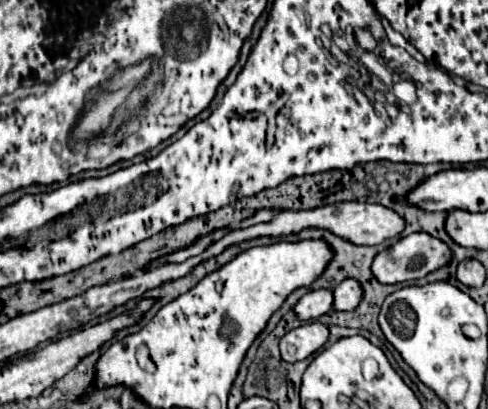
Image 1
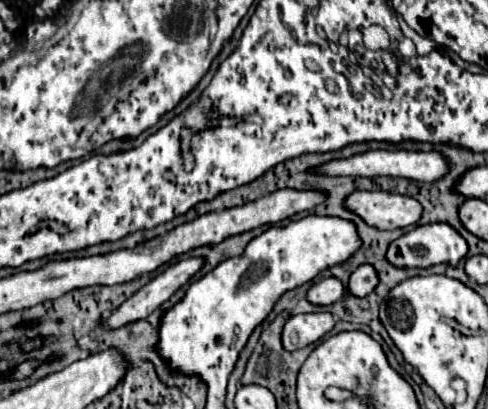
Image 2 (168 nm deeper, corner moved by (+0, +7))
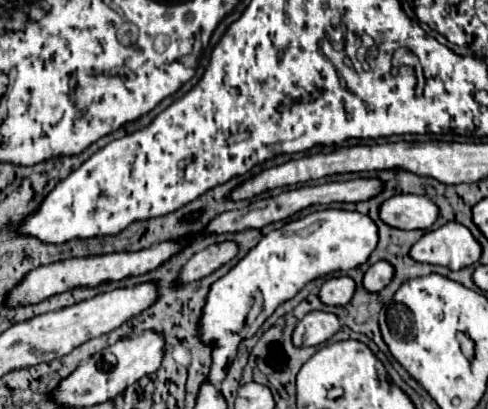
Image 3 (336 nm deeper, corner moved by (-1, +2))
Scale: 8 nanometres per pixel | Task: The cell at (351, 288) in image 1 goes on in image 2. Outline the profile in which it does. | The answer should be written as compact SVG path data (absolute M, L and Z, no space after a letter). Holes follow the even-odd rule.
M361 264L349 278L349 290L353 296L363 298L375 290L377 282L379 282L379 278L377 278L375 268L371 264Z

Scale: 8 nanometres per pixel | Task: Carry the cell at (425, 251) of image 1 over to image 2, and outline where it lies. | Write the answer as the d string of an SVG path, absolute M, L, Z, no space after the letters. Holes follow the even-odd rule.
M435 222L435 224L427 224L427 226L417 226L415 230L397 238L387 250L387 260L399 268L429 268L429 266L441 264L441 262L457 264L461 258L467 256L467 252L469 252L469 246L467 246L465 238L453 226Z

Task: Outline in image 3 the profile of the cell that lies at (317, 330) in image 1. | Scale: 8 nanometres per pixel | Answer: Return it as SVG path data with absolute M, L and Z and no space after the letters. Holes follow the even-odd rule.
M312 311L294 329L292 343L296 347L312 347L328 341L340 329L340 321L334 313Z

